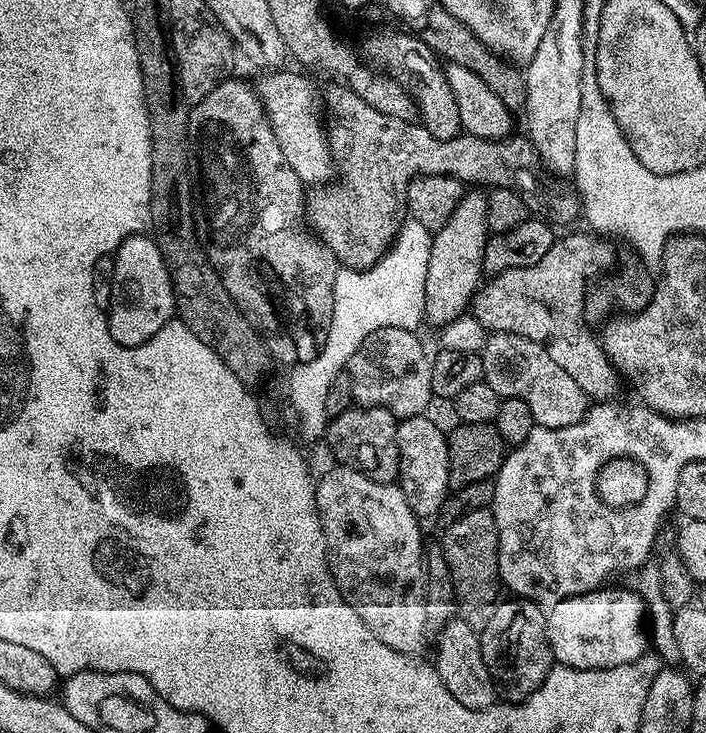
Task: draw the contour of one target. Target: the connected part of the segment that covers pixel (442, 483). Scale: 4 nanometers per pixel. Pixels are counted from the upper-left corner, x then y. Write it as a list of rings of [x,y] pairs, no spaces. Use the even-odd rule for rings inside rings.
[[[428,414],[405,416],[396,425],[396,441],[400,459],[398,487],[402,490],[410,510],[417,518],[435,517],[450,491],[448,487],[450,478],[448,437],[445,429],[440,429],[430,417],[431,415]]]

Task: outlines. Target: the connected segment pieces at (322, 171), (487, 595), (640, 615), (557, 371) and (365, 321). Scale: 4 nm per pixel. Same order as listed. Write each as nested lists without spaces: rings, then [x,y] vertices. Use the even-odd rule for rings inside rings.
[[[268,70],[263,73],[254,87],[264,107],[270,126],[274,130],[274,138],[278,138],[278,146],[282,150],[282,158],[290,162],[290,170],[298,174],[305,186],[324,186],[333,179],[334,165],[332,151],[328,149],[326,124],[320,121],[322,100],[316,97],[316,90],[311,82],[296,72],[285,70]]]
[[[491,507],[470,510],[470,514],[462,514],[462,518],[451,521],[445,528],[448,529],[444,532],[442,555],[450,570],[457,601],[461,605],[486,603],[498,589],[500,575],[500,539]]]
[[[600,586],[588,591],[585,596],[566,598],[547,609],[548,641],[555,663],[564,664],[568,668],[613,668],[619,664],[633,664],[639,656],[645,655],[647,648],[644,647],[648,644],[644,637],[645,601],[627,587],[608,587]]]
[[[494,332],[484,343],[482,353],[484,361],[483,383],[490,386],[502,398],[517,396],[526,406],[530,406],[530,414],[534,417],[537,425],[542,428],[561,428],[570,426],[581,420],[588,412],[590,398],[562,370],[557,366],[554,358],[544,349],[543,344],[530,342],[530,338],[522,338],[518,334],[509,332]]]
[[[408,218],[400,228],[400,233],[393,240],[391,248],[385,252],[383,258],[377,264],[371,264],[368,268],[341,267],[336,274],[334,282],[334,310],[330,318],[330,326],[326,334],[326,342],[320,347],[319,359],[332,360],[333,373],[345,371],[348,360],[362,346],[366,338],[374,330],[383,328],[411,328],[419,329],[419,324],[425,323],[424,303],[426,302],[426,266],[430,266],[430,246],[433,233],[422,226],[422,222]]]

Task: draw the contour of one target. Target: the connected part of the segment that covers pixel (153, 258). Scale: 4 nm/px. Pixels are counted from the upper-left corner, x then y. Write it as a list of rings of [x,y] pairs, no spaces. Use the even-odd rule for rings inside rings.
[[[146,234],[124,239],[112,257],[111,298],[106,309],[108,329],[119,345],[136,348],[159,335],[168,320],[175,317],[176,297],[171,272],[155,239]]]

